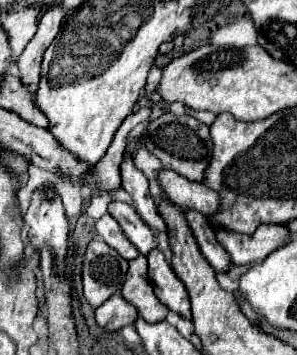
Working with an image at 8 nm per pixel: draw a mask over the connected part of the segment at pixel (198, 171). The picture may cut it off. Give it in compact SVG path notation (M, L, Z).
M169 111L153 121L153 133L139 137L139 143L149 153L159 157L165 167L171 167L173 171L187 177L189 181L201 181L205 165L209 165L209 149L213 147L209 141L207 125L193 119L191 115L173 115Z

